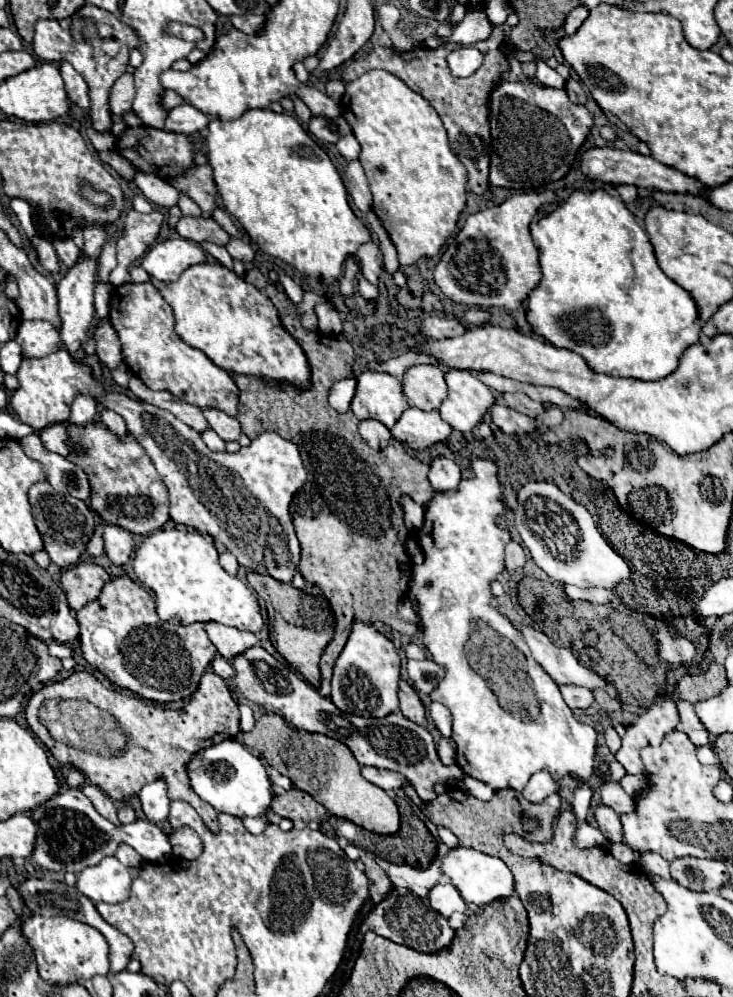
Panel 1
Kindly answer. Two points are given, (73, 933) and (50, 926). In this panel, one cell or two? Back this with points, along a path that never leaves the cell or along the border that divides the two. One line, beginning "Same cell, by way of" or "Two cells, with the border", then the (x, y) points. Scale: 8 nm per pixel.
Same cell, by way of (62, 933)

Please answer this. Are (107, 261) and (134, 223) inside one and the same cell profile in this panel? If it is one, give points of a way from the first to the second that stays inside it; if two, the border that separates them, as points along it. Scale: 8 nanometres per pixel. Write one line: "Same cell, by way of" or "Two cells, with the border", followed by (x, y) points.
Two cells, with the border (110, 284), (108, 273), (111, 273), (111, 271), (113, 271), (113, 269), (115, 269), (115, 267), (117, 266), (116, 242), (118, 238)

